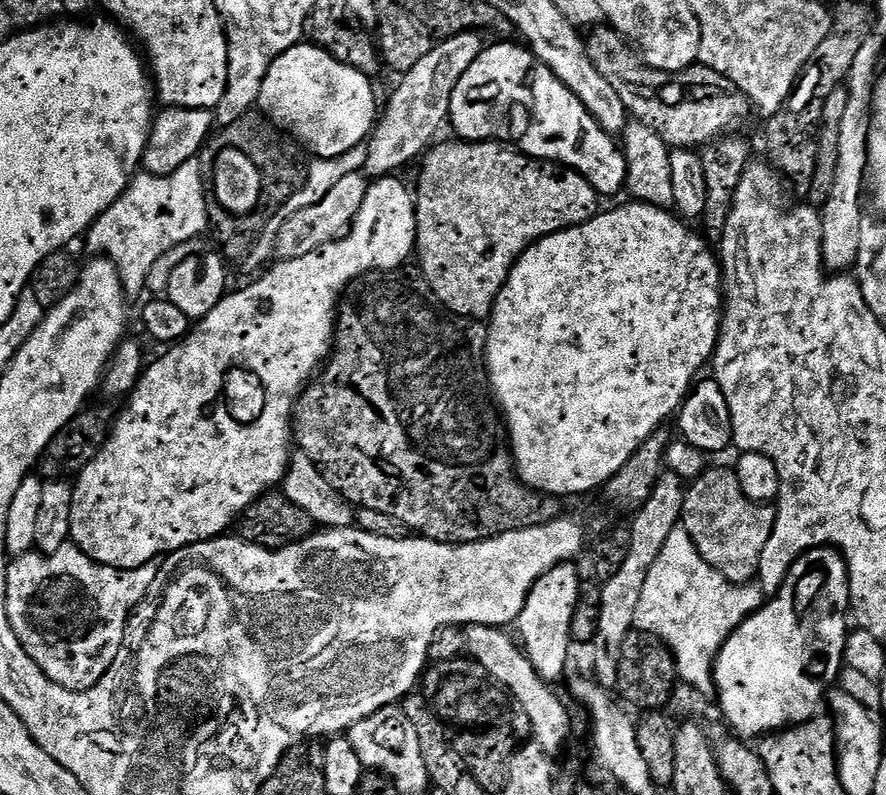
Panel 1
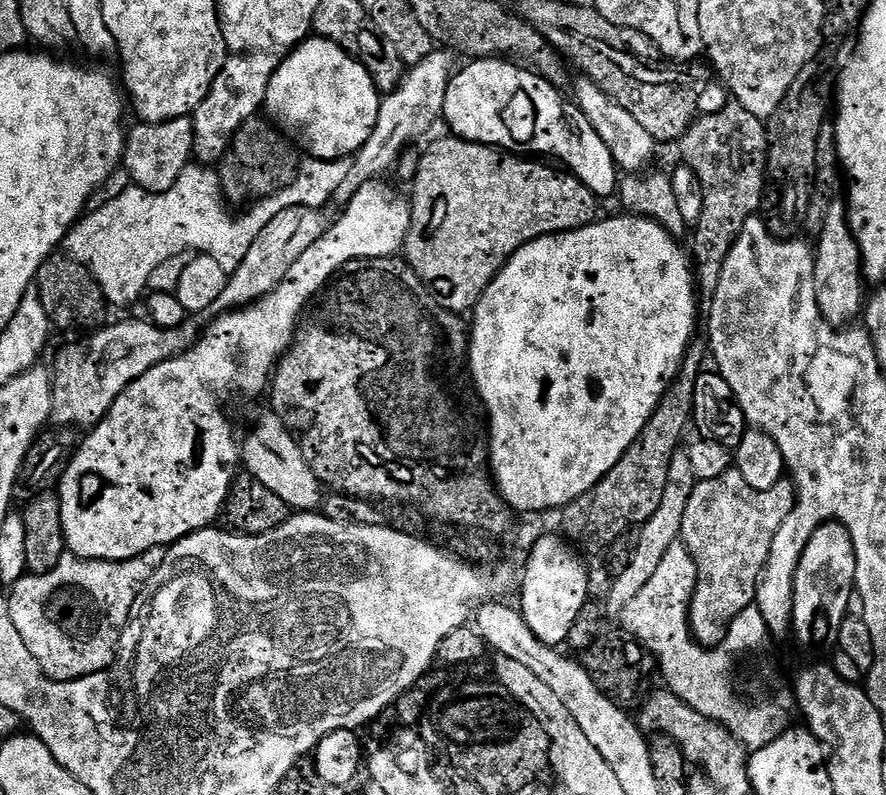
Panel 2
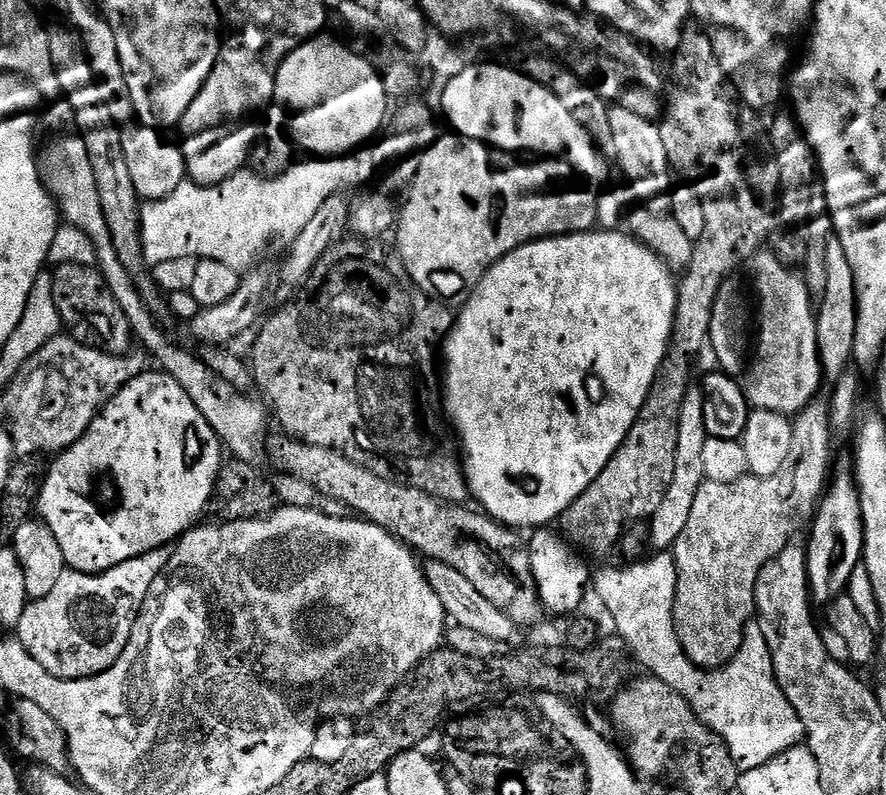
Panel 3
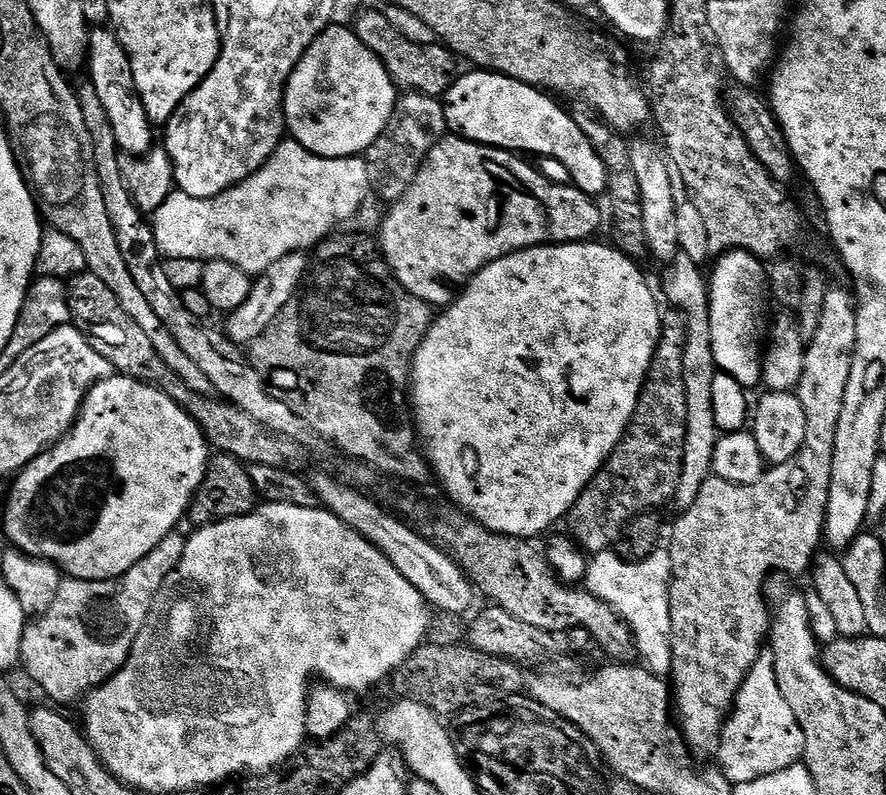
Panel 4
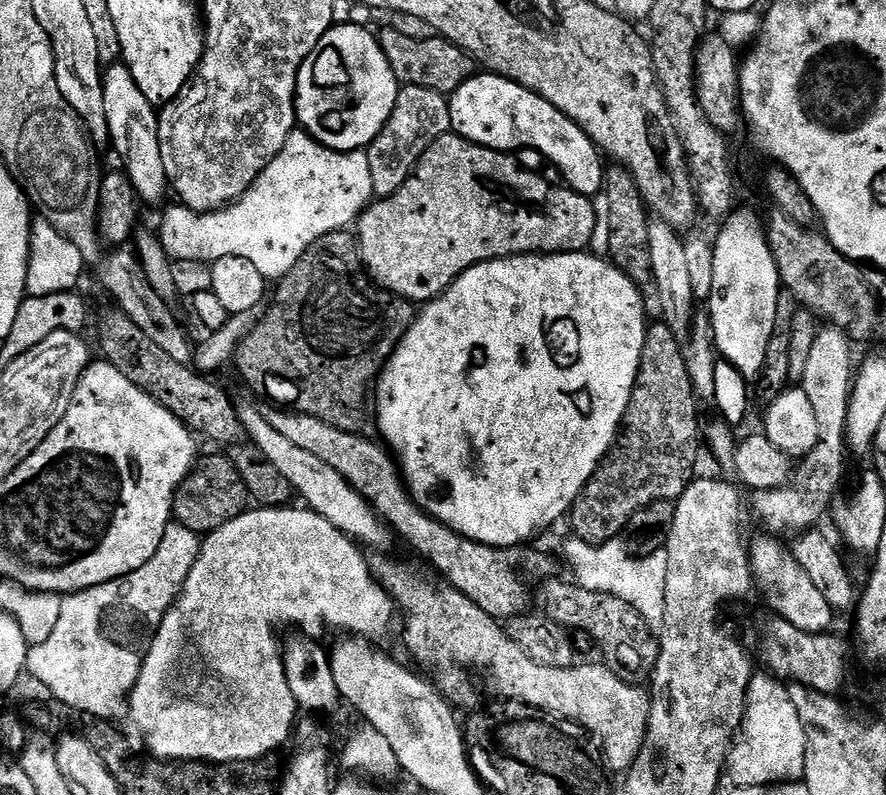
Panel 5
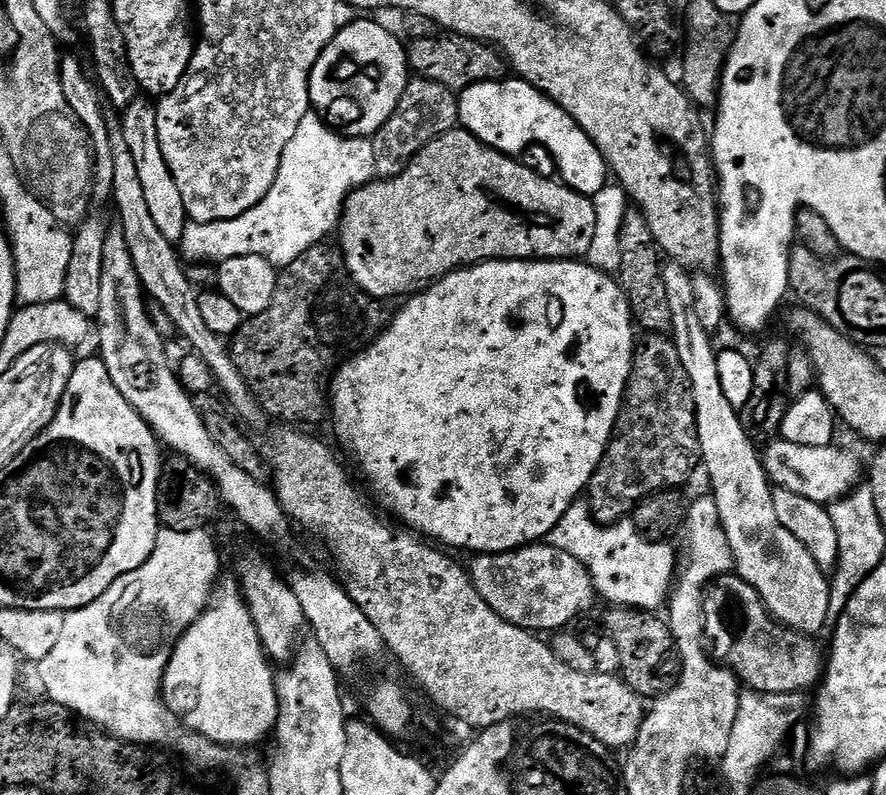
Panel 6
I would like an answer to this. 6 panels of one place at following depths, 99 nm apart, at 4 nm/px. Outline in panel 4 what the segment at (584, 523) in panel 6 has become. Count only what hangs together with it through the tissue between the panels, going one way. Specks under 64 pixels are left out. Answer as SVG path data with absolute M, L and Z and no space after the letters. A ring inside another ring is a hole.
M609 550L607 552L595 553L588 561L588 575L586 577L587 591L593 592L602 602L610 604L614 611L620 616L622 620L628 623L628 627L632 630L632 635L636 637L636 649L638 651L639 659L642 661L643 667L648 671L661 678L667 677L672 671L672 627L670 626L670 582L672 581L672 563L670 562L670 554L667 550L657 550L647 557L645 564L627 564L620 556L615 556L615 551Z

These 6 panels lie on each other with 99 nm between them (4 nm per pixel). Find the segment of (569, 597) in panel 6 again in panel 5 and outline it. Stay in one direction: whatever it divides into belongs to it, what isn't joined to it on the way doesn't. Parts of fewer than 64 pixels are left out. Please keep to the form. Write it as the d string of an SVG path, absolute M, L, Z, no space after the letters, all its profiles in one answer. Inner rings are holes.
M291 410L272 411L276 412L267 413L268 421L278 434L294 442L294 446L302 446L302 450L314 454L314 458L322 458L326 466L334 466L334 470L338 470L338 474L342 474L342 478L346 478L358 494L372 503L372 509L384 519L393 533L399 539L401 536L426 563L433 564L448 579L445 581L470 598L470 602L482 606L486 614L495 616L501 622L529 611L528 592L524 589L523 578L516 573L516 567L521 564L528 576L548 578L553 575L550 557L540 552L528 552L520 560L516 548L487 548L484 544L459 536L450 530L450 526L434 519L416 501L408 491L395 459L375 439L367 440L360 432L347 432L338 426L330 426L330 422L322 422L322 418L314 418L310 414Z

